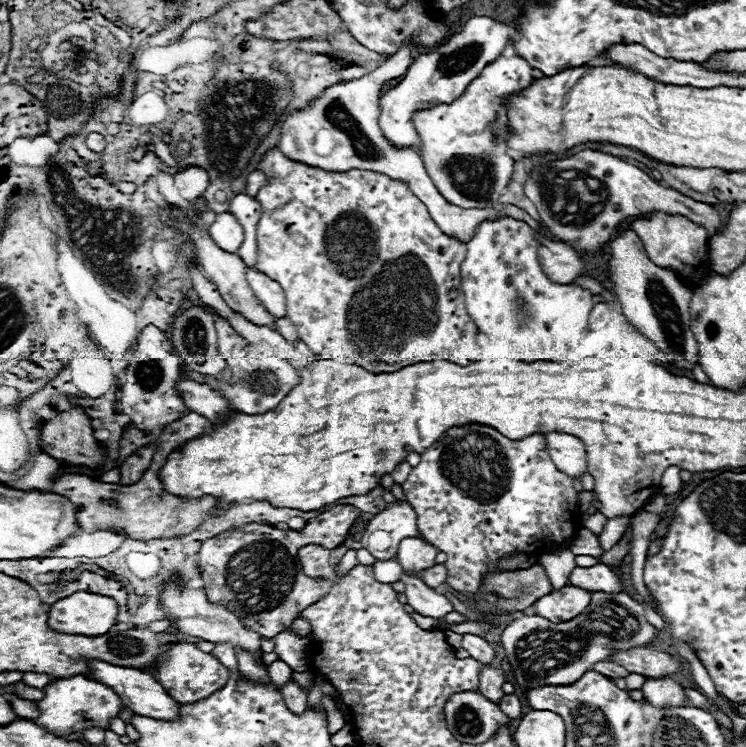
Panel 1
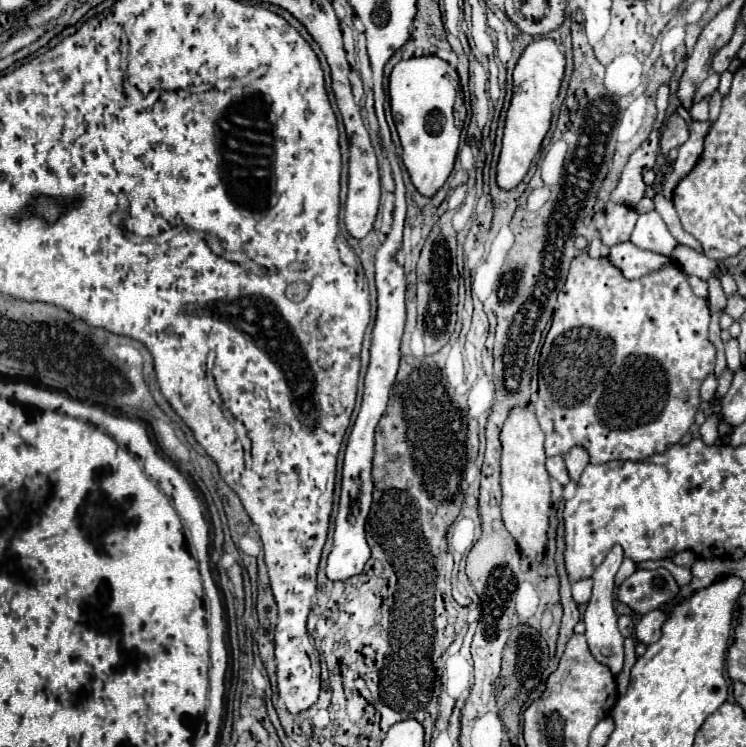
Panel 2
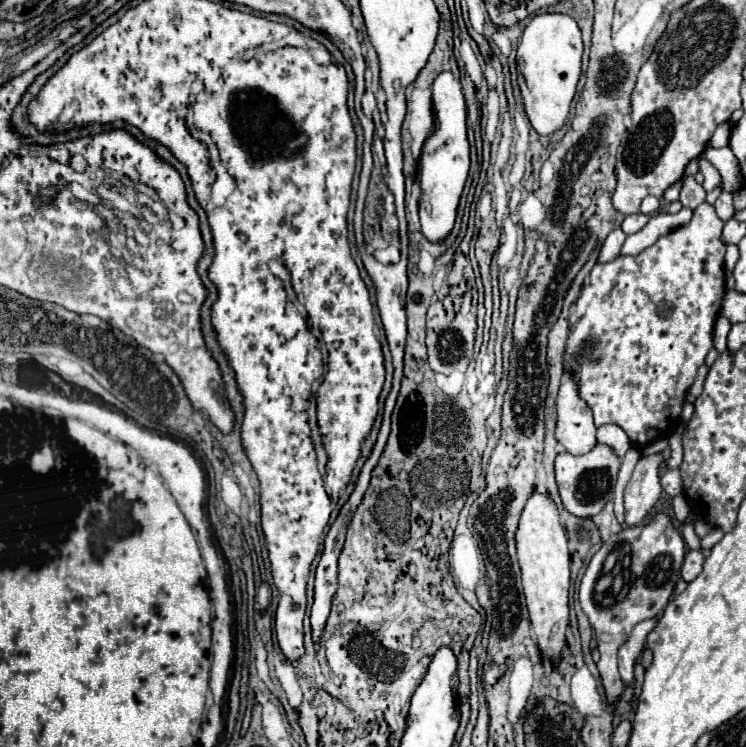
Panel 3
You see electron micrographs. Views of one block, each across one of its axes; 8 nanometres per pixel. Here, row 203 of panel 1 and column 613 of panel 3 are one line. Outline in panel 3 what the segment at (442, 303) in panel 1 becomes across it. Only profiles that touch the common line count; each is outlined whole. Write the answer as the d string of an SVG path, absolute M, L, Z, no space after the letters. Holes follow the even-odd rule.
M708 202L700 204L694 210L694 216L688 224L668 232L666 236L660 236L656 240L656 244L652 244L650 248L646 248L638 256L618 256L616 260L610 260L610 262L604 262L604 264L598 262L590 272L590 286L582 288L580 298L574 304L574 311L570 314L570 334L568 334L564 360L568 362L568 368L574 372L574 378L578 380L580 396L586 400L586 404L594 412L596 426L610 424L610 422L622 426L624 432L630 436L630 442L632 442L634 448L644 448L644 446L648 446L650 442L654 442L658 438L668 438L676 430L676 426L680 422L684 396L686 396L688 388L692 386L692 382L696 378L696 370L704 364L704 358L712 348L714 320L718 318L722 296L724 296L724 290L726 290L724 288L724 252L726 252L726 244L722 242L722 228L724 228L724 220L718 218L714 206L708 204Z

